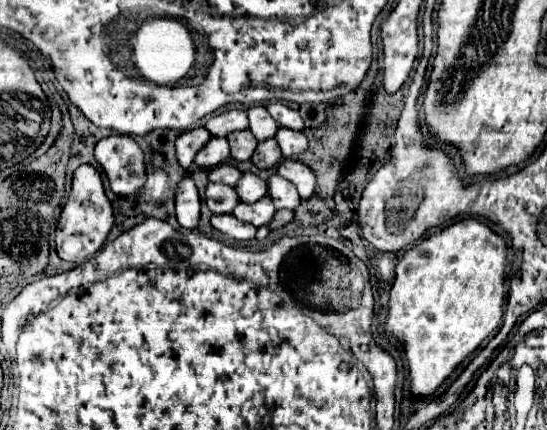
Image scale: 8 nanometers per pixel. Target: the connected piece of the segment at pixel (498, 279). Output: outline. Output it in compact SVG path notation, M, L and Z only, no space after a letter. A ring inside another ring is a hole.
M472 216L442 228L402 254L396 264L396 278L390 290L390 314L386 320L386 332L404 342L412 396L424 398L434 394L454 372L454 368L498 328L504 312L506 256L508 246L504 238L488 224Z

